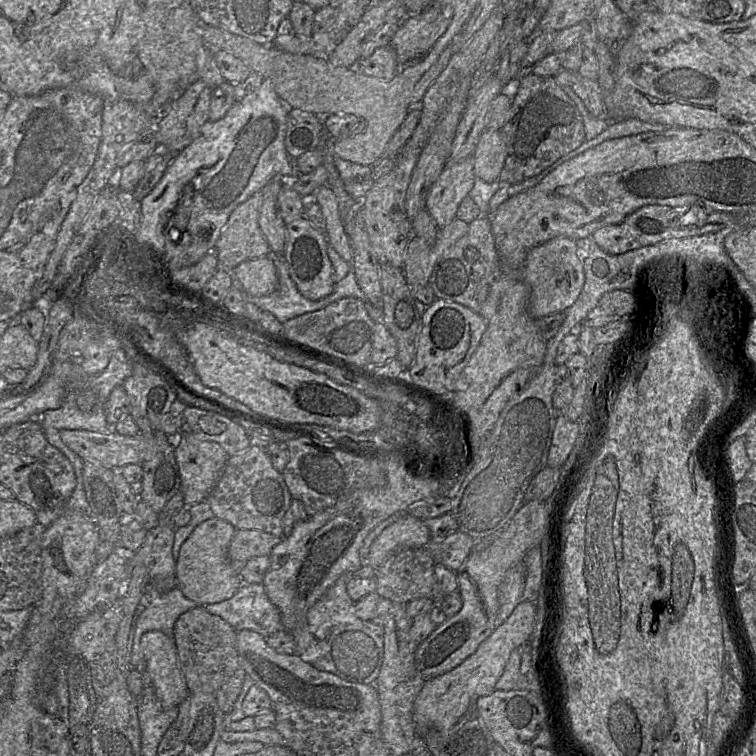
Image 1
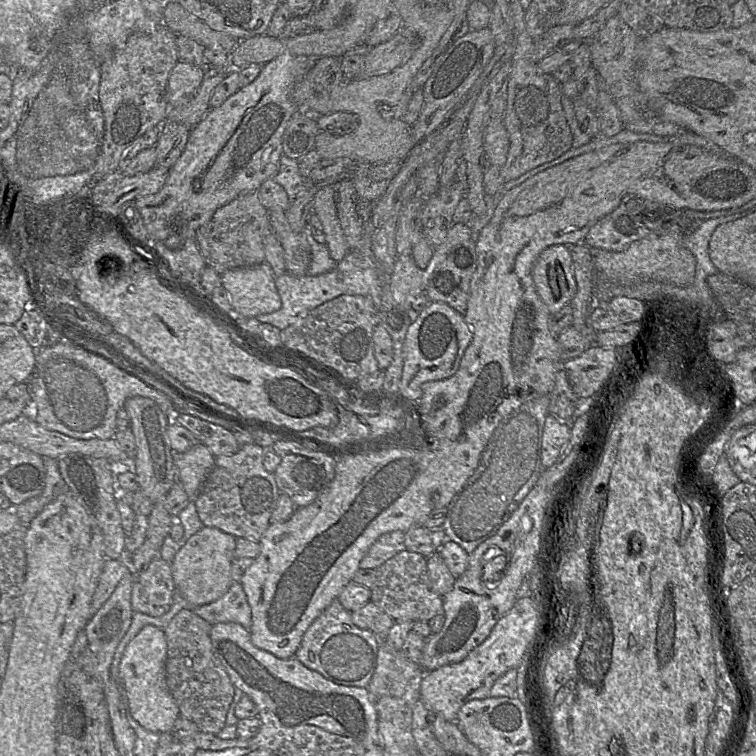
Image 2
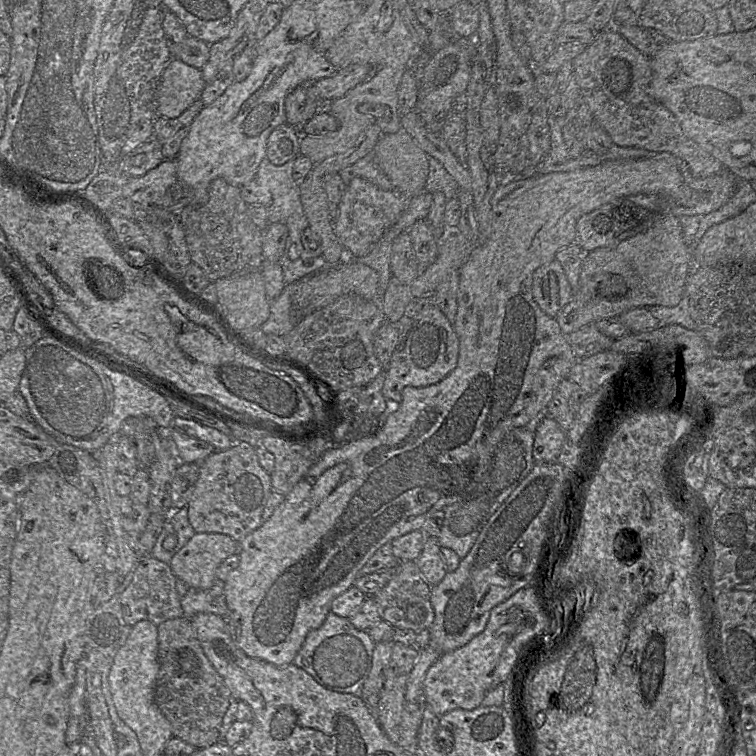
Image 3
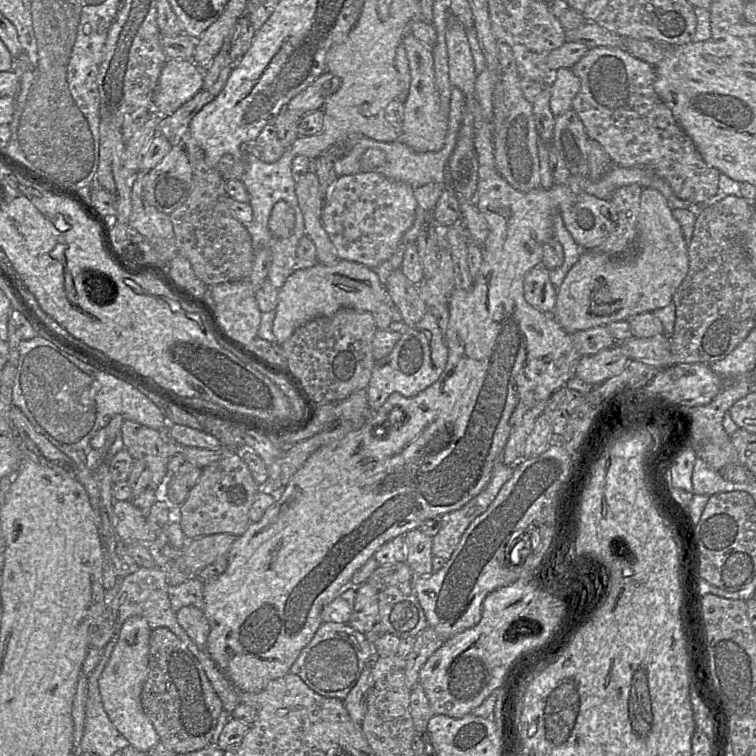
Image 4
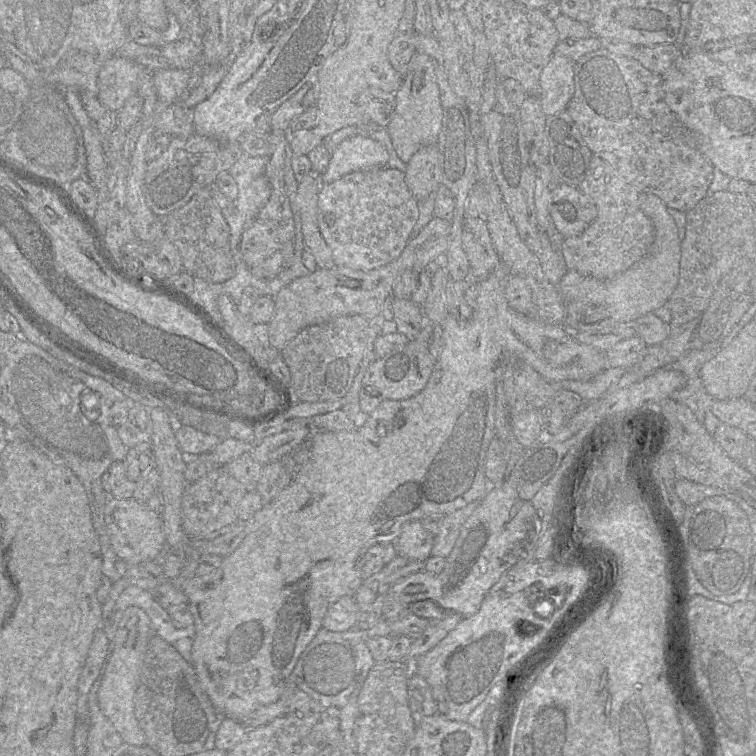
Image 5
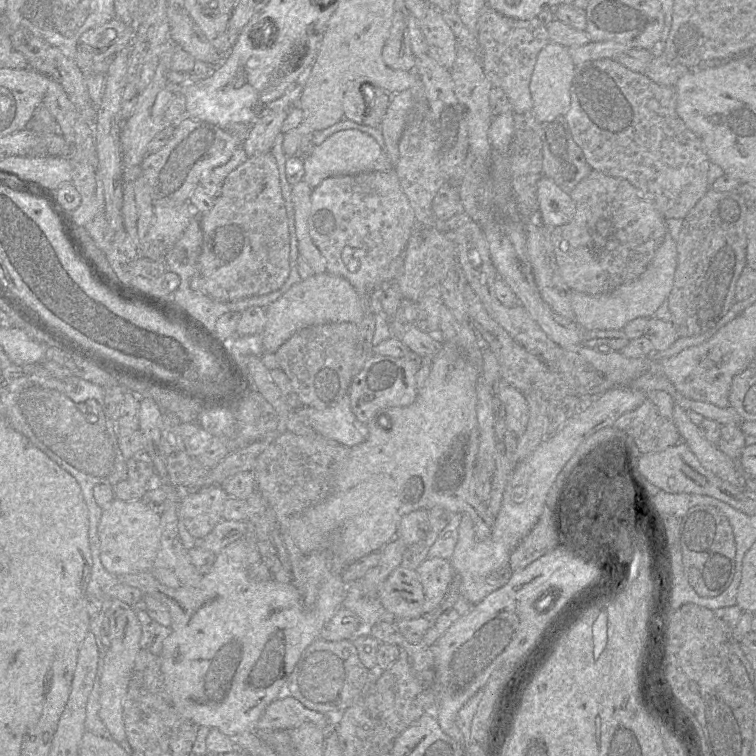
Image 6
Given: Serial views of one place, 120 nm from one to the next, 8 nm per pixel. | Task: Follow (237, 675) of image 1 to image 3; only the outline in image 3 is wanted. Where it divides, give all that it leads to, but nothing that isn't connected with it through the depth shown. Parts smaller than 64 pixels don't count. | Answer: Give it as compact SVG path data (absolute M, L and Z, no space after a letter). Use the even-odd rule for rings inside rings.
M190 618L169 619L157 626L158 674L155 703L170 723L173 737L206 749L219 740L223 717L232 696L230 690L206 657Z

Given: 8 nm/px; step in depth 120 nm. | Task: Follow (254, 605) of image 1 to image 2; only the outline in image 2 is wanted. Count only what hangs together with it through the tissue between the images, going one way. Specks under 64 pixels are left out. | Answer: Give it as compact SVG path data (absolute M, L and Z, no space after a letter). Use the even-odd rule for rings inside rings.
M232 582L224 595L209 604L188 607L211 625L232 622L249 629L252 623L251 607L239 582Z

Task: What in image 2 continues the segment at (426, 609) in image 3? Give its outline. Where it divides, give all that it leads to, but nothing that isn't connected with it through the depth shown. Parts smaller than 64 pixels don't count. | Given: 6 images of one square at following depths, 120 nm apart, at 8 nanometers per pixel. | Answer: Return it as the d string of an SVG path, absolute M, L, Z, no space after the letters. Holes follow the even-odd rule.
M404 549L377 568L377 581L371 589L370 601L394 622L429 621L434 616L443 614L443 597L431 587L427 558Z

